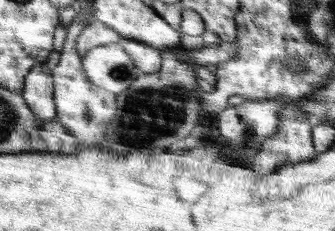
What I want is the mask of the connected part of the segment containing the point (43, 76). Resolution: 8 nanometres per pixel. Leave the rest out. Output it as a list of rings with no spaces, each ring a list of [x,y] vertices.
[[[35,67],[27,75],[26,90],[23,91],[23,99],[44,120],[52,120],[57,114],[57,103],[54,99],[55,84],[50,69]]]

